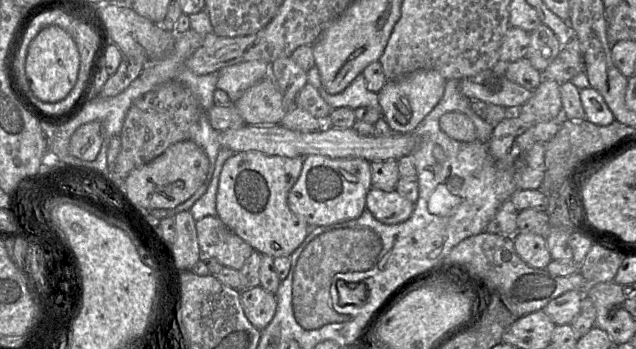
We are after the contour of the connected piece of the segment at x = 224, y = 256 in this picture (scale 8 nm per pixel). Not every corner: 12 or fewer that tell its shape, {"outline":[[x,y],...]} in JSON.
{"outline":[[218,216],[196,221],[201,252],[240,270],[254,251]]}

